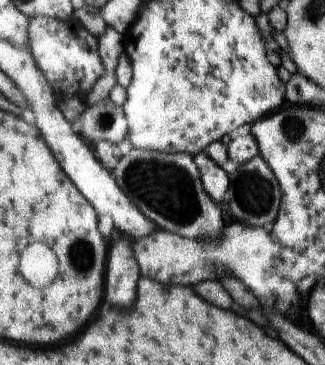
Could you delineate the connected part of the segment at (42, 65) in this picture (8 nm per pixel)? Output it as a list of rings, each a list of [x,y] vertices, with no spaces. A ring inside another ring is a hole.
[[[49,16],[32,17],[28,23],[28,42],[32,58],[36,68],[47,78],[52,90],[62,92],[66,96],[77,96],[84,101],[87,108],[92,106],[88,104],[87,98],[92,92],[94,83],[106,74],[100,55],[98,55],[98,38],[92,35],[81,22],[72,17],[66,20],[60,20]]]

